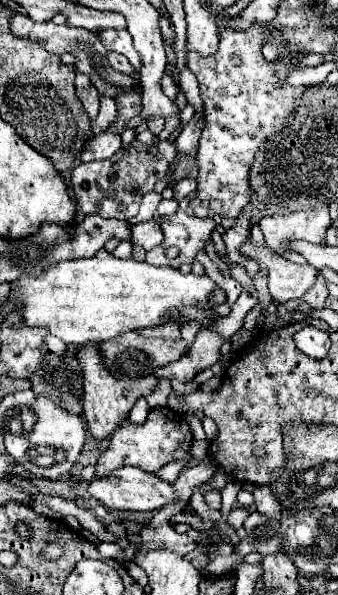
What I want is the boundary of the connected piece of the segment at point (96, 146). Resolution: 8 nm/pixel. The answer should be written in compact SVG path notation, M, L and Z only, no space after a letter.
M104 131L98 137L88 141L88 145L82 151L82 161L88 163L88 161L98 161L98 159L108 159L120 149L122 149L120 135L112 131Z

